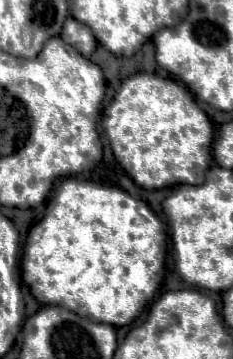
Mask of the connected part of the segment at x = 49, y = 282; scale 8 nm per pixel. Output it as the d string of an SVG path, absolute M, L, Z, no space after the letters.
M67 177L59 183L55 195L49 199L45 219L29 229L21 271L23 283L31 289L31 295L39 303L59 305L92 321L123 327L137 319L147 303L155 297L163 282L164 261L163 223L143 199L131 197L121 187Z

